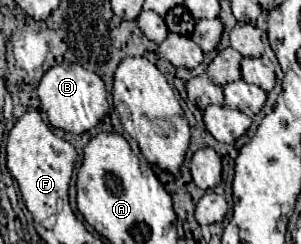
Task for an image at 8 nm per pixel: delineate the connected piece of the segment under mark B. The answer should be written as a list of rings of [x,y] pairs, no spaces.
[[[54,65],[48,69],[38,85],[38,97],[44,111],[48,113],[50,125],[76,135],[82,135],[96,127],[110,109],[104,81],[80,65]]]

